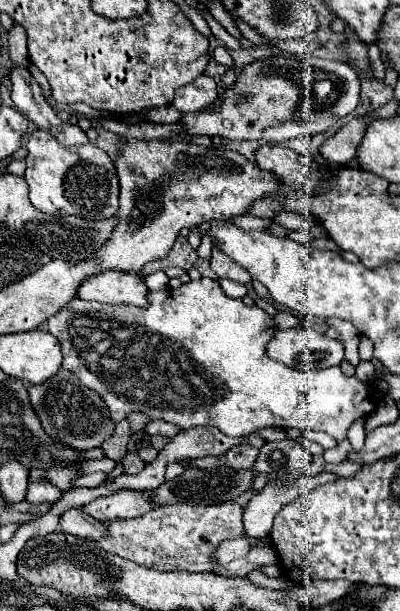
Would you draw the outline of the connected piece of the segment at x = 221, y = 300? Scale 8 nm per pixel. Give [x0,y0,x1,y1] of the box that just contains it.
[47,279,379,441]

